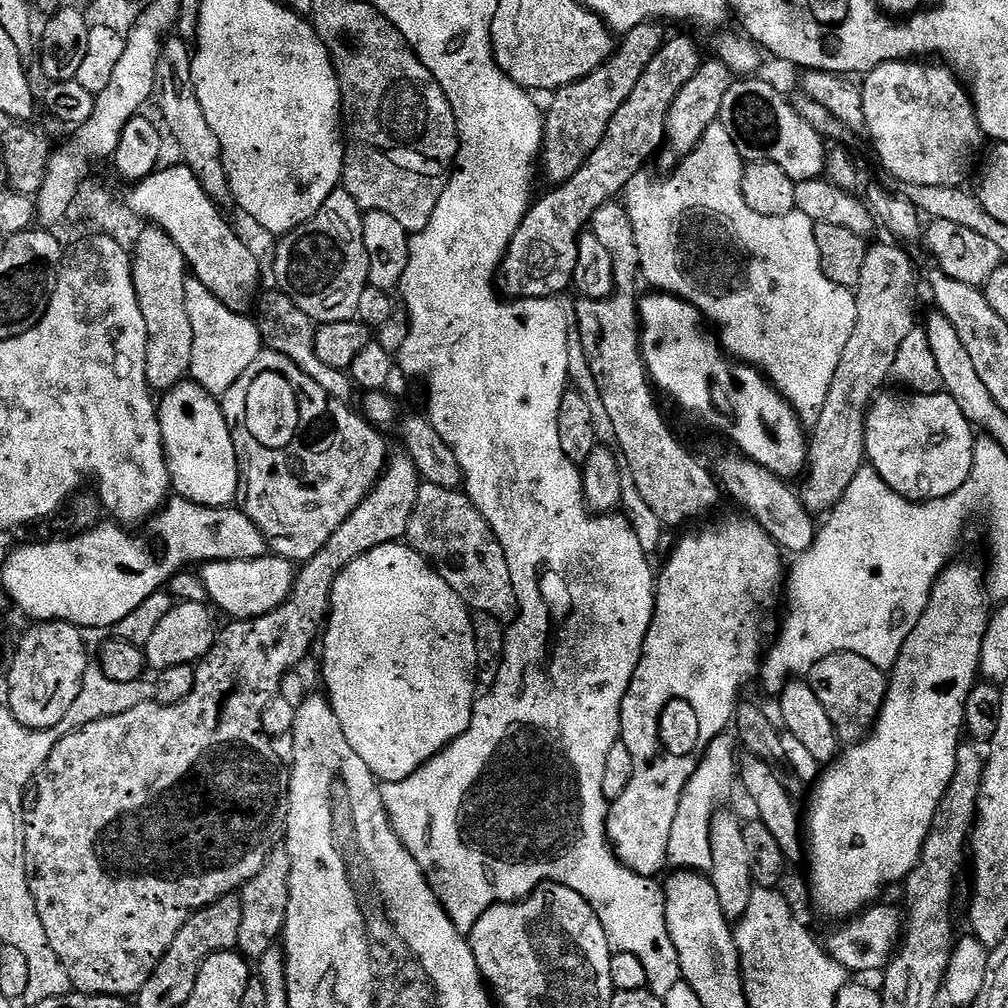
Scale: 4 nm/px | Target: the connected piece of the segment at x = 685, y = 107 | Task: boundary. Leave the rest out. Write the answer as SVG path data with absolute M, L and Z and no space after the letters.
M711 58L701 63L698 74L694 74L694 78L690 78L690 82L686 82L686 86L678 90L678 98L674 98L674 106L670 106L666 122L666 143L659 153L658 160L668 164L667 166L675 166L699 146L706 130L710 130L710 126L719 121L722 102L733 83L733 72L721 60Z

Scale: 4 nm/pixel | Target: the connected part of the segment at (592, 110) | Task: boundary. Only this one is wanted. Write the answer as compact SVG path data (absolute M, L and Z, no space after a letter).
M649 22L642 26L634 26L634 30L623 33L621 42L613 51L612 57L605 62L594 74L586 74L586 78L575 80L565 88L559 89L551 97L552 105L544 116L544 146L542 161L544 160L544 176L549 185L564 184L586 162L594 150L598 150L598 142L606 134L606 126L610 126L610 118L618 114L618 109L634 90L638 78L650 66L654 54L664 45L666 33L660 29L661 25Z

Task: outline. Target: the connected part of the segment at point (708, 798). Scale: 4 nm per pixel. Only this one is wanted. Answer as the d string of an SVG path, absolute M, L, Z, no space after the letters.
M725 734L714 738L706 749L694 770L694 774L686 782L682 790L682 798L678 802L678 814L674 814L674 826L670 826L670 842L668 843L668 864L676 870L707 873L711 869L710 862L710 830L712 820L721 811L720 803L732 792L732 784L738 780L738 744L731 735Z

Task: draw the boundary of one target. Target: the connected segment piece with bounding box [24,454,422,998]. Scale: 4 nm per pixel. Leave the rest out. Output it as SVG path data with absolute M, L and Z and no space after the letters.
M396 454L389 455L385 470L383 474L380 475L379 482L372 488L372 493L356 507L354 514L350 514L350 518L346 518L346 522L342 522L342 526L338 526L338 530L334 532L330 538L330 542L326 542L326 546L322 546L322 550L316 557L312 560L303 561L302 567L299 569L296 578L296 585L292 587L292 595L281 608L275 608L270 614L259 616L253 620L232 620L228 622L225 628L223 625L223 627L219 629L216 644L210 649L208 655L205 656L203 660L199 661L198 667L196 668L196 681L194 682L194 690L190 694L190 698L186 698L174 706L166 706L165 704L158 704L155 702L139 704L138 706L134 706L134 710L126 710L126 714L114 714L114 718L95 720L86 726L82 726L78 731L71 732L69 736L62 738L58 742L58 746L54 746L54 750L50 750L50 758L46 758L42 770L36 775L34 787L30 792L30 807L27 809L26 823L24 825L24 845L26 846L26 854L24 856L28 860L28 884L32 887L34 902L38 906L38 918L42 918L42 927L46 929L46 938L50 938L50 946L54 950L54 954L58 954L62 966L66 966L66 974L70 974L70 982L75 991L85 992L88 996L135 997L142 990L142 986L146 986L148 979L155 974L156 968L162 962L162 958L170 950L174 938L178 938L178 930L182 930L182 926L186 926L188 919L198 910L202 910L206 906L218 902L224 896L231 896L239 893L244 884L254 879L258 874L258 870L262 870L262 866L266 866L266 862L270 858L272 851L274 851L275 848L281 847L288 826L288 791L290 790L288 777L290 775L290 768L285 761L284 764L280 761L280 756L276 753L275 746L268 741L268 736L264 733L264 707L266 707L272 699L275 701L277 697L279 697L280 683L284 680L285 676L295 669L296 664L302 662L302 660L313 651L314 647L312 647L312 643L314 643L315 640L317 643L318 637L321 635L322 629L325 627L326 621L330 615L330 609L332 607L332 583L338 579L340 572L346 570L346 566L350 566L350 562L354 562L362 554L366 554L378 546L386 546L387 544L403 541L405 537L407 537L410 518L414 514L414 506L418 502L418 490L420 489L422 481L420 479L420 472L416 469L410 457L408 457L407 454L399 455L400 456L396 456Z

